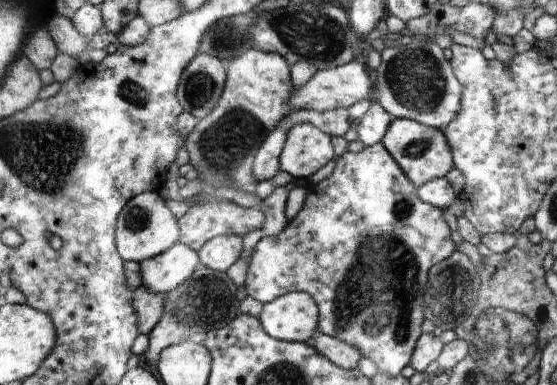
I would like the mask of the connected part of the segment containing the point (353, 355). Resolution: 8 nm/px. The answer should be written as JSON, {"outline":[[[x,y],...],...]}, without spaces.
{"outline":[[[321,332],[313,340],[313,344],[319,354],[326,355],[332,363],[335,363],[335,366],[344,369],[357,369],[357,364],[362,358],[361,352],[354,346]]]}

